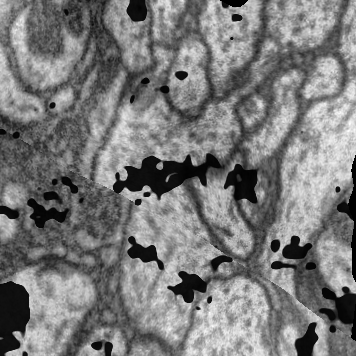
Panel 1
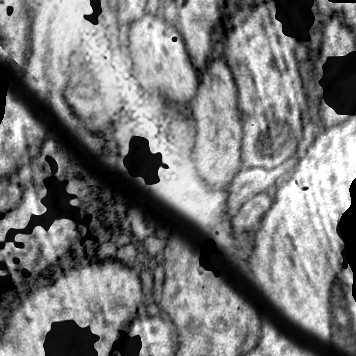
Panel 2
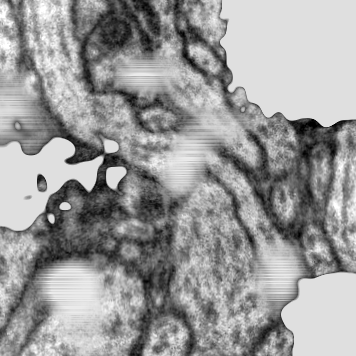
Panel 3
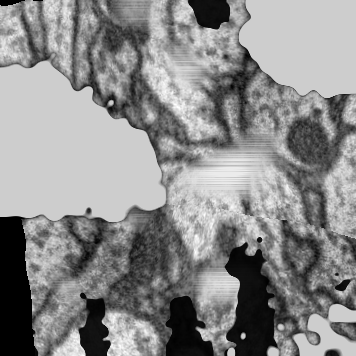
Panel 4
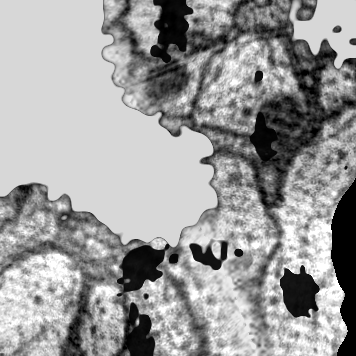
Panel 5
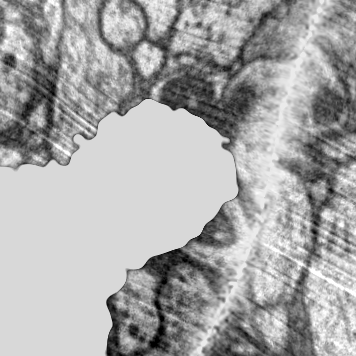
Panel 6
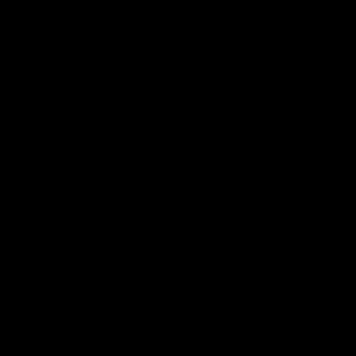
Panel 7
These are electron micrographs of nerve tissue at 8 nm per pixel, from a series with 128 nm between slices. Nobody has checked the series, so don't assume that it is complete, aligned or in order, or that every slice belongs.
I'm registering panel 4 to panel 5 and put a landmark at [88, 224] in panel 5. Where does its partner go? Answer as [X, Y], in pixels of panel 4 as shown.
[152, 280]

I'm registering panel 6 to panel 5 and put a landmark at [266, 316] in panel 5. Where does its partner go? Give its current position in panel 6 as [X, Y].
[309, 314]

